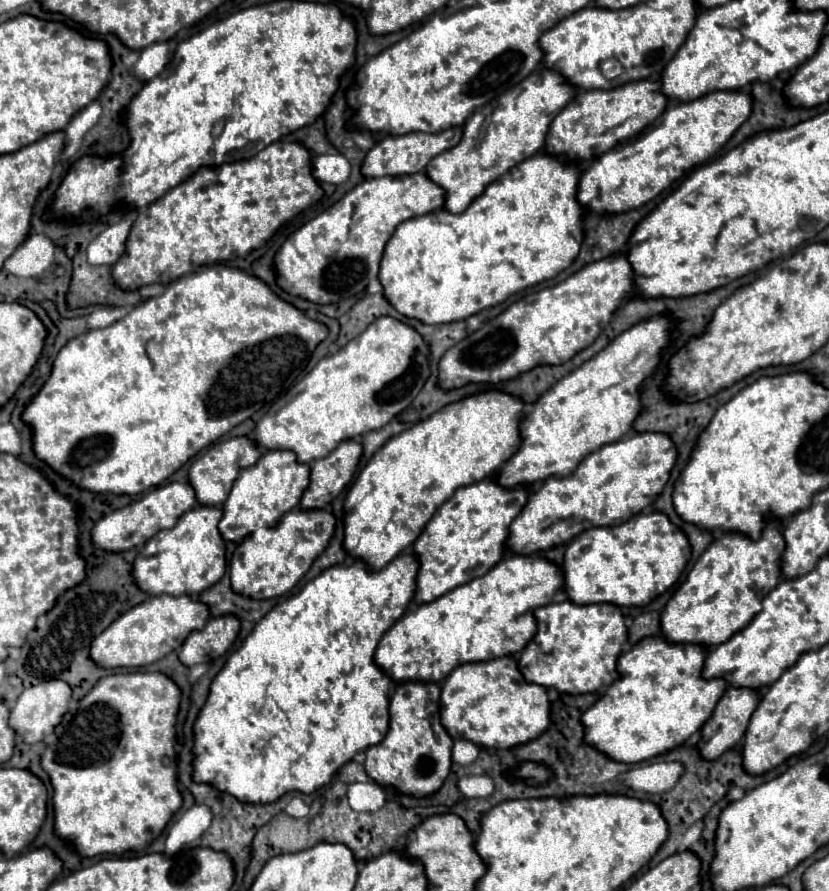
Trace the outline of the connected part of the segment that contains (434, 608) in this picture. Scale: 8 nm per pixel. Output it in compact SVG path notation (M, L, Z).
M512 553L494 565L486 575L472 579L446 595L418 605L414 611L408 611L398 619L382 637L376 649L376 663L396 681L424 681L424 683L442 683L444 677L458 665L470 661L490 661L504 655L520 653L536 633L534 609L552 603L554 593L564 585L562 571L556 563L536 557L536 555L518 555Z

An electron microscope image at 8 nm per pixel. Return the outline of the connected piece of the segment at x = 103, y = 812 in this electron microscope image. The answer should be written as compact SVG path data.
M116 673L102 677L102 681L78 701L72 719L58 727L58 741L46 747L42 767L54 787L54 829L60 837L72 841L80 855L94 857L102 853L118 855L124 851L144 851L182 807L174 767L180 701L182 691L178 683L164 673Z

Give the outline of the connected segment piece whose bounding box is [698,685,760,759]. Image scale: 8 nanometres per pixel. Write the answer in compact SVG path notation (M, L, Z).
M728 685L726 693L720 697L720 701L714 709L714 715L702 727L702 739L698 741L698 749L702 749L702 757L714 759L714 757L720 757L726 749L732 749L734 745L738 745L748 729L748 721L750 721L752 713L756 711L758 703L760 703L760 695L756 689Z

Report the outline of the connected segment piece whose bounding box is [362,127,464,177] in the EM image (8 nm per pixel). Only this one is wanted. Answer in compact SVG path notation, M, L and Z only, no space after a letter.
M452 127L436 135L426 135L426 133L406 133L406 135L386 135L370 149L366 155L366 161L362 165L364 177L384 177L384 175L402 175L402 173L420 173L426 169L430 159L434 159L438 153L454 147L460 143L464 129L462 127Z

